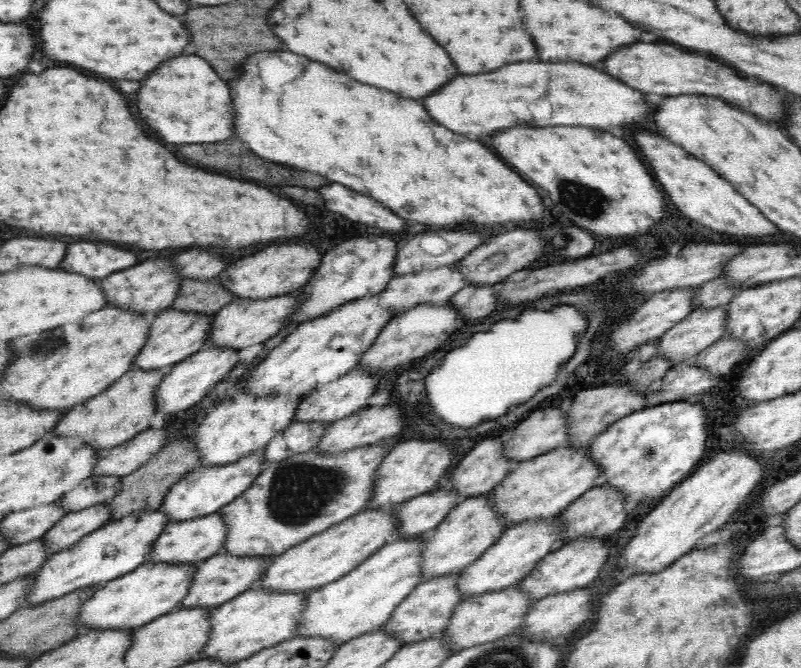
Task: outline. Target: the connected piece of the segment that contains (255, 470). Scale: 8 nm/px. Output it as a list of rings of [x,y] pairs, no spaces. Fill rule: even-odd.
[[[250,456],[238,461],[236,465],[221,466],[221,468],[196,468],[185,474],[178,482],[175,482],[158,508],[158,513],[166,518],[167,522],[196,521],[208,515],[218,513],[222,506],[230,504],[238,495],[250,488],[254,478],[265,466],[261,457]]]

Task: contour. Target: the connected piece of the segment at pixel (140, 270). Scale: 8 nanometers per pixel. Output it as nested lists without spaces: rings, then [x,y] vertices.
[[[150,260],[150,264],[130,268],[118,274],[112,274],[110,278],[102,280],[102,294],[106,296],[106,302],[110,306],[116,306],[126,312],[134,312],[144,316],[146,320],[153,320],[154,315],[170,308],[174,302],[175,294],[178,292],[179,281],[175,280],[174,272],[166,266],[164,260]]]

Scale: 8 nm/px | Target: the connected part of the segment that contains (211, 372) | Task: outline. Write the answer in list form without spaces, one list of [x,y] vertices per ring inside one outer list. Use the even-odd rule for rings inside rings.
[[[203,347],[196,354],[168,368],[159,379],[158,386],[154,388],[154,394],[151,395],[154,413],[176,415],[178,412],[186,412],[191,406],[198,405],[204,398],[206,390],[210,390],[216,382],[220,382],[220,378],[228,374],[228,370],[238,361],[238,353],[235,350]]]

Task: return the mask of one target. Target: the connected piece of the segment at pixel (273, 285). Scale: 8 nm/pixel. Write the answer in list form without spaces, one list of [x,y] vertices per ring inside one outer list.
[[[268,246],[266,250],[244,258],[240,262],[226,265],[225,270],[217,277],[218,285],[234,300],[263,301],[269,298],[294,295],[302,285],[310,281],[320,263],[320,254],[312,246]]]

